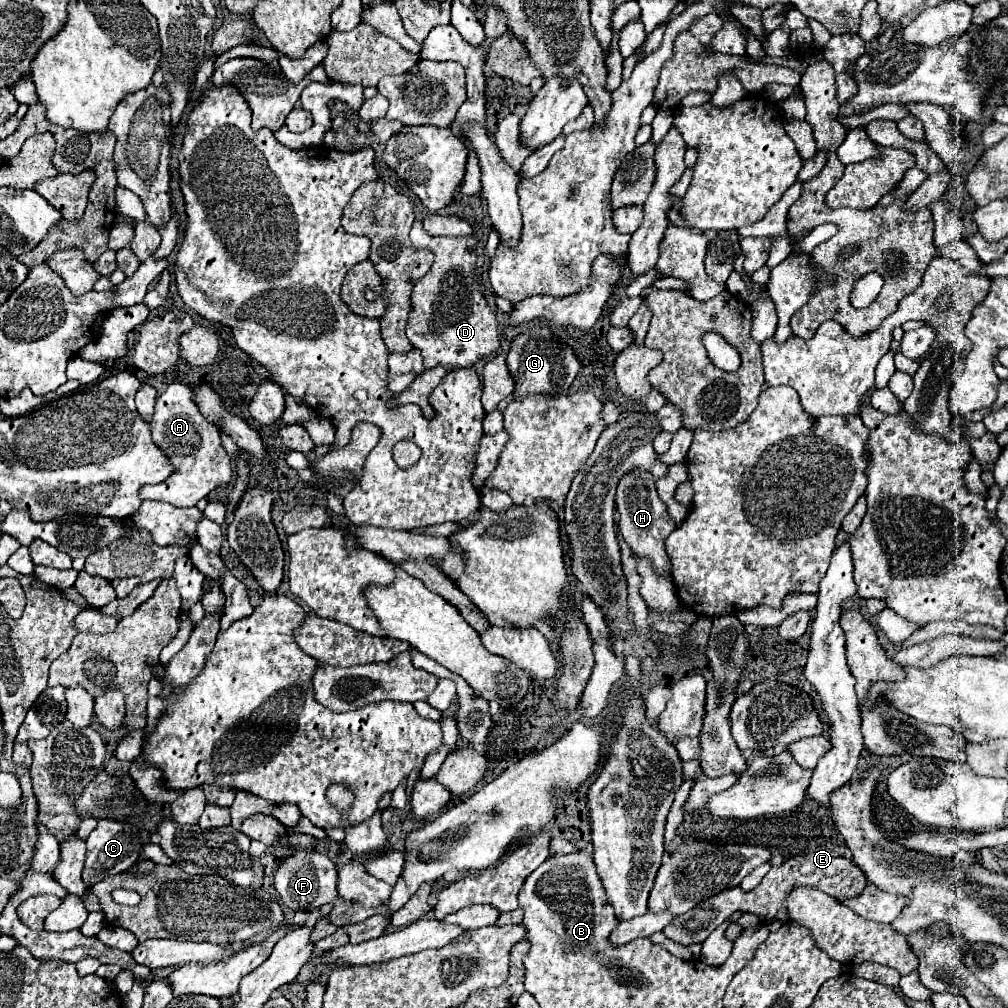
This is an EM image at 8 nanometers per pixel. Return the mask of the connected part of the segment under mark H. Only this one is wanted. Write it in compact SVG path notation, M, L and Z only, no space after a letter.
M636 469L636 471L630 471L628 475L624 475L624 481L618 483L616 509L620 513L618 529L620 529L622 537L624 537L624 541L628 543L628 547L632 549L632 553L638 555L638 557L650 559L656 573L660 573L666 579L672 579L670 577L670 559L666 555L664 539L672 533L672 529L676 529L676 525L668 517L666 505L660 501L658 493L656 493L654 479L652 479L652 475L648 471Z

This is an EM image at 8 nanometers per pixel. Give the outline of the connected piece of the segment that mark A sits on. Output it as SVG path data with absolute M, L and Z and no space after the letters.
M172 383L156 401L156 413L150 421L152 441L158 449L168 457L170 465L174 467L172 475L156 485L144 485L138 495L140 499L164 501L176 507L190 507L196 505L202 497L206 497L214 487L228 485L234 479L232 461L222 447L218 429L212 427L192 397L192 389L182 383Z

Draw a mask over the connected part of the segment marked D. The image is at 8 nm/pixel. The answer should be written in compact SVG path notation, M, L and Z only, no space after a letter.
M416 221L410 231L414 249L434 253L430 271L412 289L412 311L406 325L406 337L424 355L426 369L446 365L450 369L472 367L480 357L500 347L494 311L486 305L474 275L474 237L432 237Z

